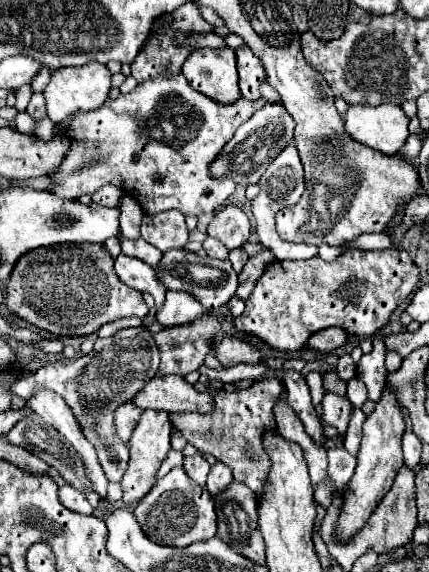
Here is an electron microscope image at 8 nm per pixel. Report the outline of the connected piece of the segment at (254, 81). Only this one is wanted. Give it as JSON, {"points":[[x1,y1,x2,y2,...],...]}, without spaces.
{"points":[[238,48,236,50,238,58,238,74,240,74,240,90,242,98,246,100,258,100,260,98,260,84,266,80,264,66,260,58,252,54,250,48]]}

